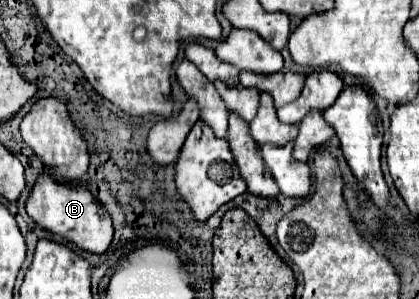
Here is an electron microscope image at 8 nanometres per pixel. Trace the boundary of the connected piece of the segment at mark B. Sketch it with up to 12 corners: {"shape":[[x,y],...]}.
{"shape":[[38,177],[26,211],[42,229],[92,255],[114,233],[86,189]]}

